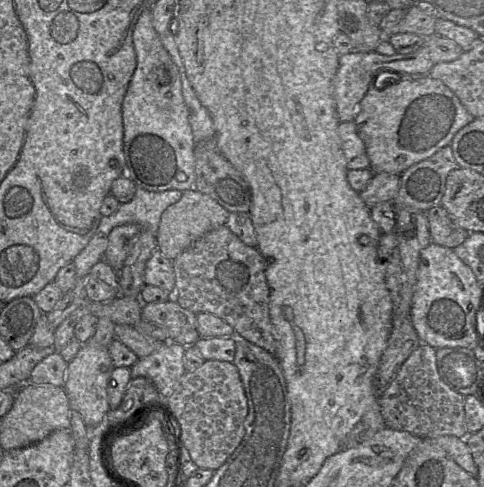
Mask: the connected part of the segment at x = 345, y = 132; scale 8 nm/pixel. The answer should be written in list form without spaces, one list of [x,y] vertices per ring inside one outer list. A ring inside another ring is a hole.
[[[340,122],[337,131],[347,169],[369,168],[370,162],[365,143],[360,137],[355,124],[353,122]]]

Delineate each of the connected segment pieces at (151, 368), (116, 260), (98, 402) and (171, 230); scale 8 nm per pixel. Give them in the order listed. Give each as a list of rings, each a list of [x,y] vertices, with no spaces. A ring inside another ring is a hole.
[[[175,342],[163,343],[149,356],[138,358],[138,361],[131,367],[131,378],[149,379],[161,398],[167,399],[186,372],[184,367],[185,350],[185,346]]]
[[[124,224],[112,229],[103,259],[116,271],[120,271],[139,237],[141,228],[136,224]]]
[[[93,341],[82,344],[82,347],[68,363],[64,389],[68,395],[71,410],[77,411],[89,428],[95,428],[110,410],[107,386],[115,368],[108,347]]]
[[[192,189],[182,192],[181,199],[162,213],[156,234],[157,250],[171,261],[204,234],[225,225],[229,215],[226,209],[208,195]]]

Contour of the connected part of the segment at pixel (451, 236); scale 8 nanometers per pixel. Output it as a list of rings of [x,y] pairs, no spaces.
[[[441,205],[429,209],[426,216],[431,243],[453,249],[468,237],[468,231],[458,227]]]

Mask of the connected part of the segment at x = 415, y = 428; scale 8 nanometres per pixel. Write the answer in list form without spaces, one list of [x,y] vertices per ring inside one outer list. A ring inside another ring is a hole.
[[[422,342],[378,395],[380,412],[386,427],[406,431],[420,438],[455,436],[465,439],[468,432],[464,399],[463,395],[452,390],[440,378],[436,366],[436,349]]]

